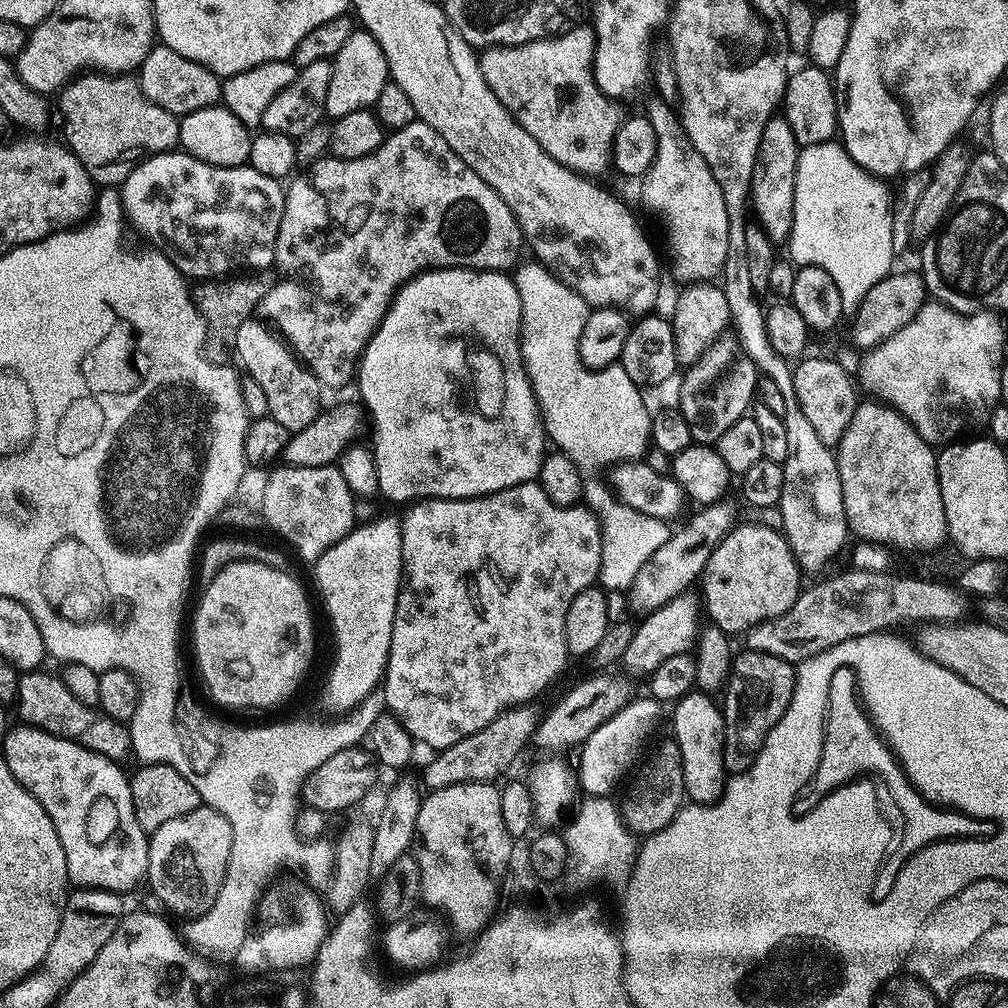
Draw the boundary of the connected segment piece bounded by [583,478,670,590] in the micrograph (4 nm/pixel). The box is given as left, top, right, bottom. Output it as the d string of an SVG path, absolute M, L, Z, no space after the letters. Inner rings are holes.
M592 478L584 481L583 503L591 508L600 520L602 530L602 562L598 577L599 587L605 590L620 588L626 590L638 578L642 566L650 562L650 558L662 542L666 542L670 535L670 528L665 521L650 518L650 514L638 514L630 506L620 501L607 483Z

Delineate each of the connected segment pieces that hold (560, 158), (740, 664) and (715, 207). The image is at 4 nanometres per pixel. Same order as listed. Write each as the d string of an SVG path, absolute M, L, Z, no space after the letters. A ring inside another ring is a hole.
M588 26L522 46L486 48L479 53L482 78L486 78L498 102L554 162L585 178L610 168L612 143L622 123L622 115L612 105L615 103L592 77L595 53L596 33Z
M740 650L733 655L732 668L722 689L724 713L724 770L735 774L750 770L766 742L766 734L778 726L794 694L796 669L782 658Z
M652 100L646 109L648 121L654 126L654 134L658 138L656 157L650 166L650 170L642 178L644 184L640 192L644 200L656 212L661 212L668 219L672 227L672 236L676 241L672 244L672 250L676 254L676 262L680 268L680 276L684 282L706 282L710 276L721 275L726 254L728 253L728 214L726 212L726 198L722 194L722 186L710 174L710 166L702 159L692 147L683 139L676 137L678 132L678 112L671 108L664 100Z

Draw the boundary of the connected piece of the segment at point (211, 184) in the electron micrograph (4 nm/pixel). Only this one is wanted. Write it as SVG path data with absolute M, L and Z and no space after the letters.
M173 150L140 161L134 170L130 170L118 191L131 227L133 224L152 243L149 245L153 249L170 258L185 278L203 282L241 270L268 270L276 263L276 239L284 213L285 189L281 181L266 178L266 174L258 174L258 170L247 166L214 166L189 156L183 150Z

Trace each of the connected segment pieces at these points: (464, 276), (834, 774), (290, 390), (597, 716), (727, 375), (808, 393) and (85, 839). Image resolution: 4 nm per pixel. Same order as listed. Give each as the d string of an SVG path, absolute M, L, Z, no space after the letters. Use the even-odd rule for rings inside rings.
M434 268L426 272L421 272L418 276L413 276L411 280L396 291L396 295L392 297L392 302L388 306L388 312L385 313L380 324L376 327L376 333L372 335L368 344L364 348L364 352L360 355L360 362L354 377L355 387L360 387L359 403L362 405L363 411L372 419L372 444L370 443L370 451L372 454L376 474L378 476L378 486L380 487L379 495L385 496L388 500L393 500L396 504L411 505L417 500L469 500L475 496L489 496L495 492L506 490L510 486L518 486L535 481L540 474L540 467L546 455L546 433L544 430L544 421L536 418L540 415L540 407L536 405L536 395L532 389L532 383L528 377L528 371L524 365L524 355L520 349L520 327L522 326L522 298L518 298L518 290L515 288L513 277L507 271L502 272L483 272L480 268Z
M845 666L839 668L830 679L827 692L827 708L820 715L820 758L818 758L818 774L816 774L816 786L810 784L808 800L802 796L796 796L796 812L804 814L812 802L818 802L826 798L828 794L835 796L836 792L842 792L842 788L848 788L850 776L858 776L862 768L874 768L888 776L890 788L896 794L898 804L902 810L912 818L912 828L908 828L906 836L906 850L936 846L936 836L945 836L949 842L956 842L968 832L992 832L988 824L972 824L972 820L963 820L962 814L955 810L949 810L943 806L928 803L916 787L909 782L907 774L900 766L900 761L892 755L891 748L884 743L884 737L876 730L867 711L862 707L858 699L858 683L851 668Z
M253 318L238 326L234 356L240 359L239 367L245 373L248 371L250 379L262 386L266 394L266 403L270 406L269 417L283 425L286 430L291 433L306 430L306 426L310 426L310 422L314 422L314 418L320 415L320 380L310 369L304 367L295 351L263 319Z
M592 676L581 684L570 689L549 712L545 711L540 717L540 724L536 727L534 744L541 748L544 754L564 754L567 748L579 749L584 741L602 726L622 706L626 706L630 699L628 688L616 676Z
M734 352L715 357L708 353L703 359L685 371L685 378L680 388L678 407L690 427L693 441L702 445L715 445L722 436L738 420L747 415L754 402L760 373L748 357Z
M811 356L801 359L792 368L794 394L797 395L797 403L803 414L806 414L807 421L811 423L811 428L818 434L818 438L826 445L835 446L840 443L842 434L846 434L850 418L854 418L854 410L858 403L856 388L852 385L847 370L838 361L827 360L824 356Z
M9 727L2 737L2 758L6 766L10 766L10 774L14 774L23 788L34 794L34 798L38 798L42 810L50 814L54 830L58 830L58 842L62 842L62 850L66 850L69 881L80 890L127 894L139 880L141 883L148 875L149 837L149 833L138 826L138 818L134 818L129 773L124 773L117 761L94 750L86 750L86 746L75 744L66 738L58 738L54 734L46 734L37 728L19 727Z

